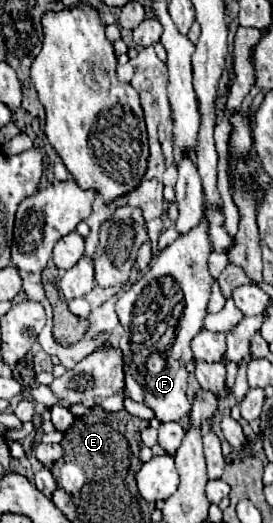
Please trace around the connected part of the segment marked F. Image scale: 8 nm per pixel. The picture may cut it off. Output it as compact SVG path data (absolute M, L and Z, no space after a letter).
M203 218L191 234L177 238L169 244L157 260L149 266L145 276L135 282L125 294L117 300L117 316L123 326L123 338L119 340L119 350L123 354L123 370L125 370L125 392L131 400L147 404L159 422L179 420L187 416L191 410L191 402L187 400L187 370L185 364L193 360L191 354L191 338L203 328L203 318L207 314L207 302L211 296L213 278L207 272L207 258L211 254L211 242L207 242L207 220Z

